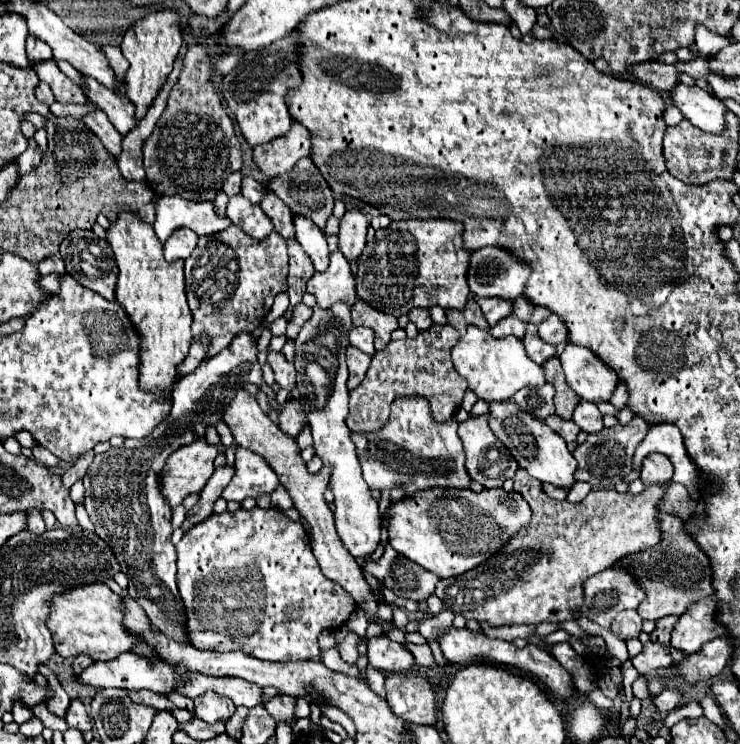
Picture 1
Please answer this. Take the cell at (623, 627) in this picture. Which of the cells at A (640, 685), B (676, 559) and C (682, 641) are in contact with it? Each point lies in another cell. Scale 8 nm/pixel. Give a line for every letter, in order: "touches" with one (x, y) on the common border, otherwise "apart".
A: apart
B: touches (639, 615)
C: apart

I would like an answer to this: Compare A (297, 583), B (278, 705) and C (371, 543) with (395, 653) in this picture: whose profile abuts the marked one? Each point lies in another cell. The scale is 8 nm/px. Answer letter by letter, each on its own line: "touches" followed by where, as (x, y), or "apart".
A: apart
B: apart
C: apart

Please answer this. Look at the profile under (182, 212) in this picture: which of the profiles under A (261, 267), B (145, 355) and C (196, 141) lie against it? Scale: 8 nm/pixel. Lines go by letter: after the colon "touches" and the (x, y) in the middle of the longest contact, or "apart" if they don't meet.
A: touches (214, 233)
B: touches (155, 235)
C: touches (184, 198)

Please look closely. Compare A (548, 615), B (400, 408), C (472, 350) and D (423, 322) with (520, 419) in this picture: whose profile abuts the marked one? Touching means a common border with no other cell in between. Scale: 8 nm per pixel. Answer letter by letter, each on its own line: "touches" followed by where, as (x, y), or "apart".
A: touches (530, 474)
B: apart
C: touches (500, 400)
D: apart

